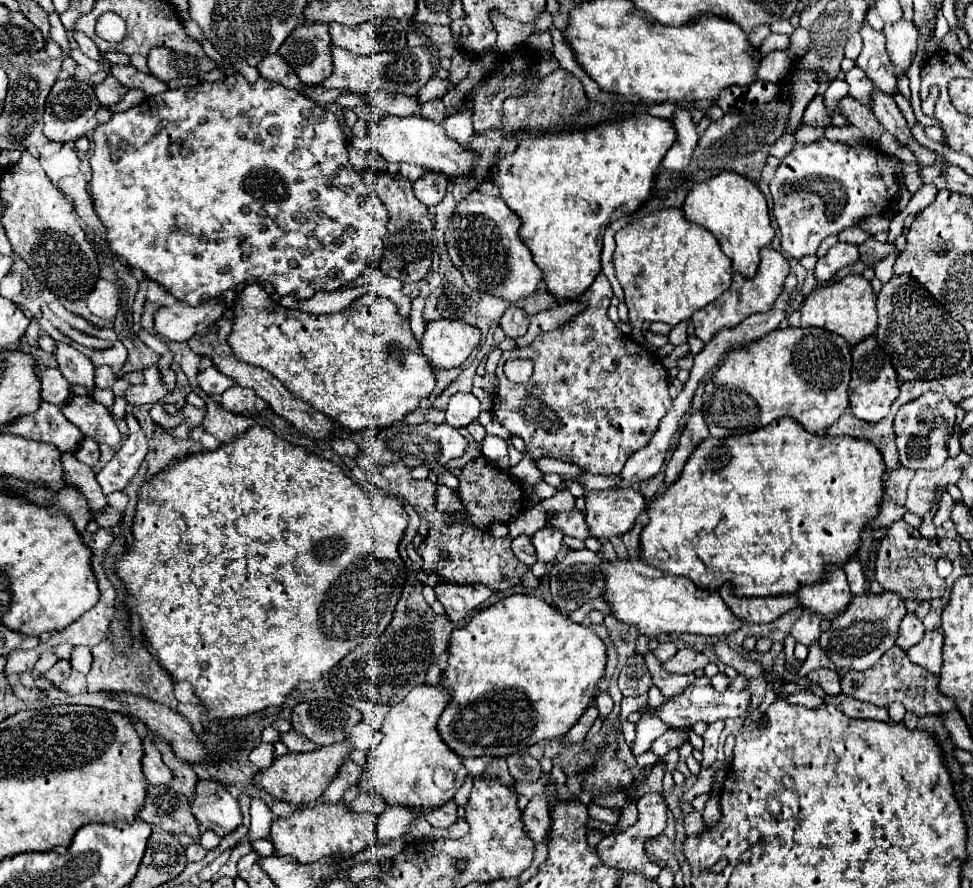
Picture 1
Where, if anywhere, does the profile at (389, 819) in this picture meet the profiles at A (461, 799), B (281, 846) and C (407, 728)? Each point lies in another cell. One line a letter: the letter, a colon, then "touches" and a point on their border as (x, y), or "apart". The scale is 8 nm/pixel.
A: apart
B: touches (375, 830)
C: touches (405, 807)

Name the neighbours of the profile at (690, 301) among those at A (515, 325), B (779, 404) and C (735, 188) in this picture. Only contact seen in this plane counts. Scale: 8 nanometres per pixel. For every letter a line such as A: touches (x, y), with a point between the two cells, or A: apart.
A: apart
B: apart
C: touches (712, 234)

